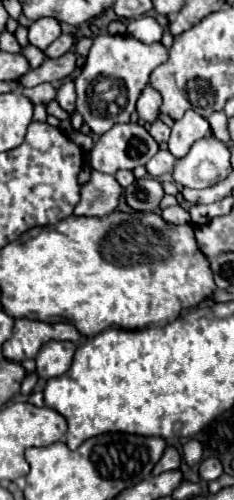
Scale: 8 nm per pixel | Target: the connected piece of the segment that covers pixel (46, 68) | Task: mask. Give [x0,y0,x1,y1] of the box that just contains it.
[20,51,76,87]

